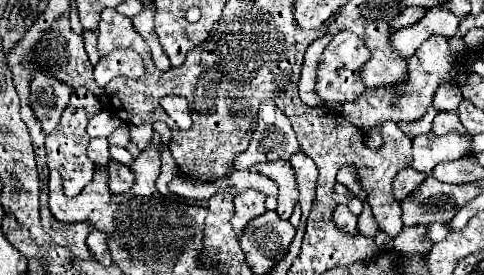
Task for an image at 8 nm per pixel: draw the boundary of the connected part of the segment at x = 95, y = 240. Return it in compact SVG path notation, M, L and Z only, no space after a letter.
M91 229L89 237L87 237L87 245L93 253L109 253L107 247L107 235L103 235L99 229Z

